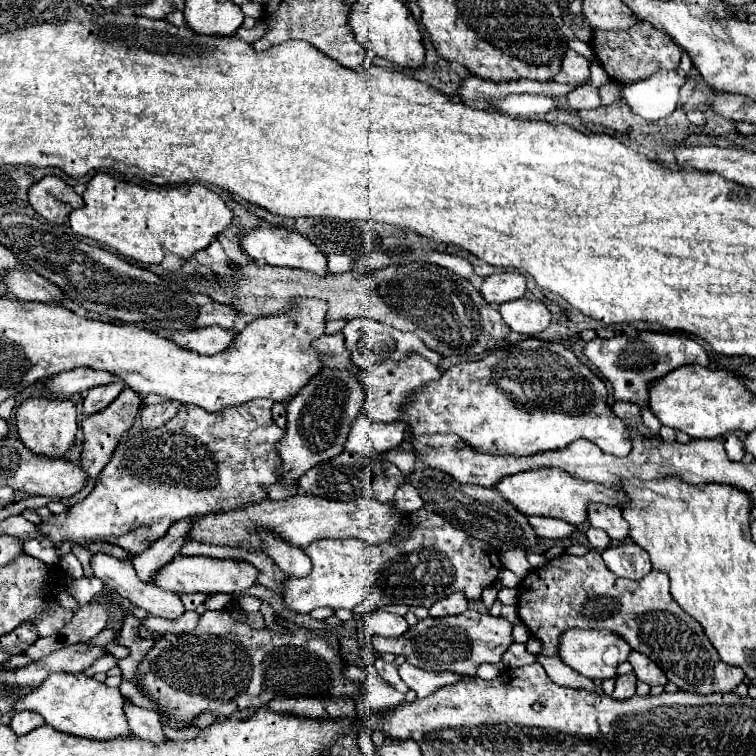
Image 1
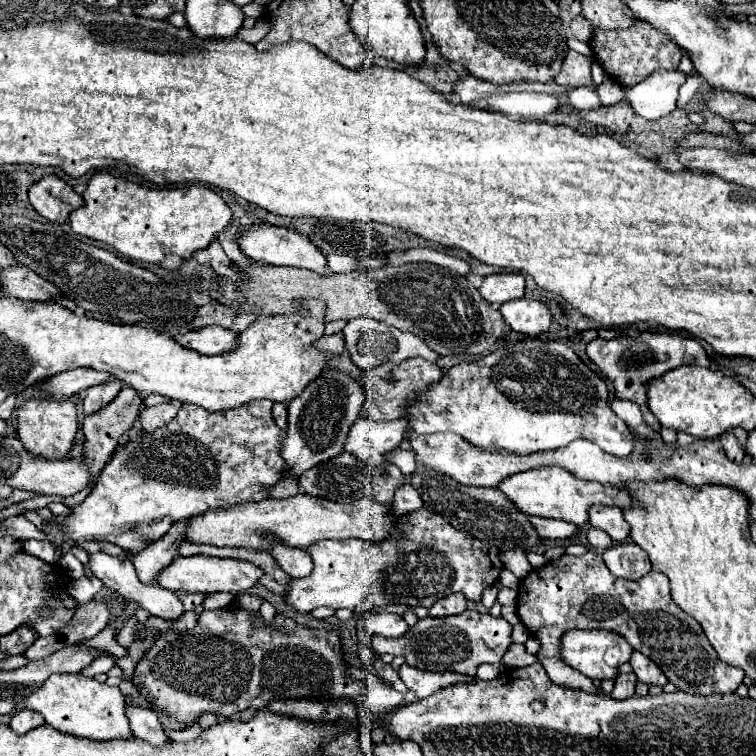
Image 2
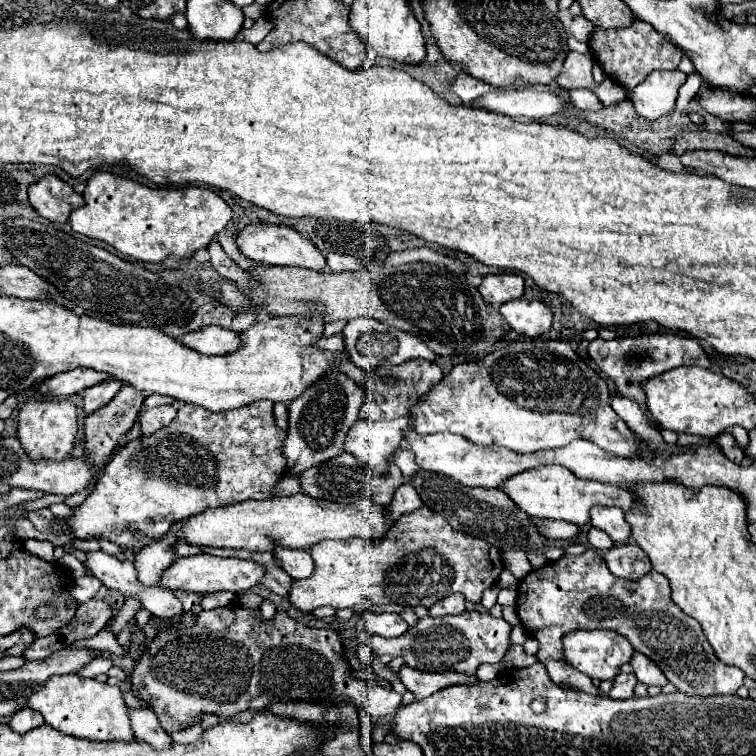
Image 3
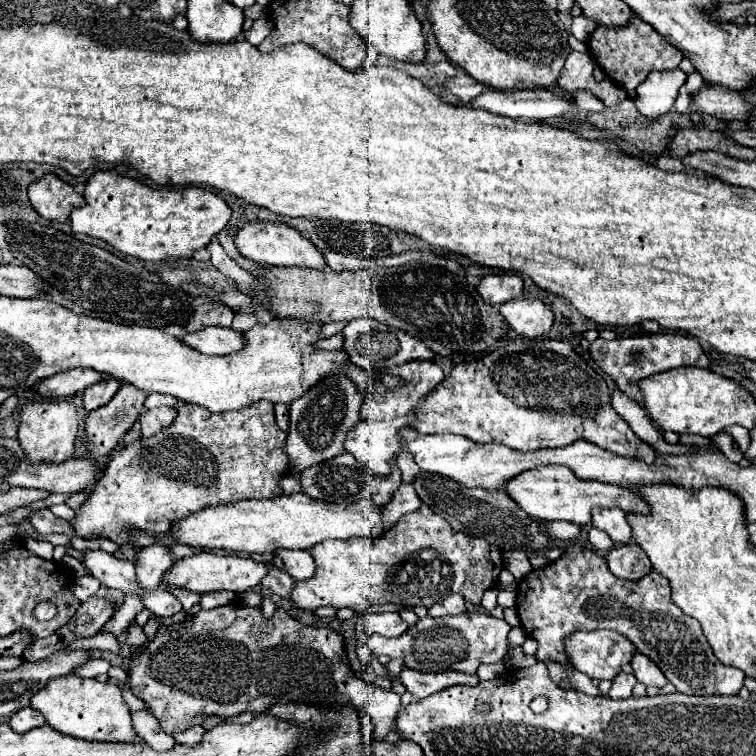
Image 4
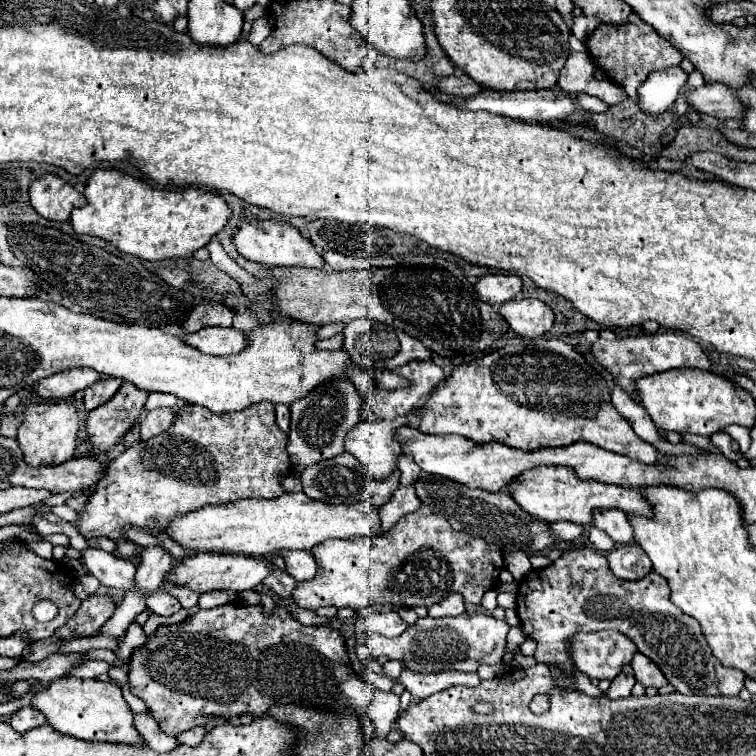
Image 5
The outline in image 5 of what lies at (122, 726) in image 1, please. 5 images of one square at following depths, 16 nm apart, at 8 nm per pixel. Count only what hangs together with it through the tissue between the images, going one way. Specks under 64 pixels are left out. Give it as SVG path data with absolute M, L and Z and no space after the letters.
M62 676L52 680L46 690L38 692L32 700L48 720L48 724L68 736L94 740L94 742L122 742L122 744L144 744L132 724L132 710L126 704L118 684L100 680L82 680L74 676Z

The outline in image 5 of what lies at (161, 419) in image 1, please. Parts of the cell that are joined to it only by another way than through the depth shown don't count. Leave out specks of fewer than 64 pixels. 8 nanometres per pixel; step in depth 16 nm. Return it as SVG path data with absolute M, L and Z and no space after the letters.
M156 408L156 410L148 410L140 422L140 432L142 432L142 440L148 440L160 432L164 432L166 428L170 428L170 424L174 422L174 412L170 408Z

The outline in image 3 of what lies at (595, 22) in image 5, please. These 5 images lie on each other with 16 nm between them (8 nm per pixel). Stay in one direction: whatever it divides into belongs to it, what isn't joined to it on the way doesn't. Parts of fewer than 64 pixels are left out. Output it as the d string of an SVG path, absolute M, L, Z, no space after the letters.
M576 16L576 18L572 20L570 30L572 30L572 34L574 34L576 40L588 42L588 40L590 40L590 34L592 34L592 30L594 30L594 26L592 26L592 22L586 20L584 16Z

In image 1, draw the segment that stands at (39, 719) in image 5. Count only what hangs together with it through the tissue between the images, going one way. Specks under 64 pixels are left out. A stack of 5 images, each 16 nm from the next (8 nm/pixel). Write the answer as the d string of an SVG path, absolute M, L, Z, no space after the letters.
M16 712L14 714L14 718L12 718L12 722L10 722L10 728L18 734L18 736L22 736L22 734L28 734L30 730L34 730L34 728L38 728L38 726L42 726L44 724L44 718L40 716L40 714L36 714L36 712Z

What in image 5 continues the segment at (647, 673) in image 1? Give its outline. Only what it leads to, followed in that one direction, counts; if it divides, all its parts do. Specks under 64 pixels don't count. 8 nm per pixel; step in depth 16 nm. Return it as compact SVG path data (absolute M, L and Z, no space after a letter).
M636 652L636 656L632 658L632 664L634 668L634 676L640 684L644 686L656 686L656 688L662 688L668 684L668 680L664 680L664 674L660 672L660 668L656 668L656 664L652 664L652 660L648 660L644 654Z

